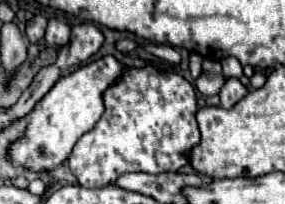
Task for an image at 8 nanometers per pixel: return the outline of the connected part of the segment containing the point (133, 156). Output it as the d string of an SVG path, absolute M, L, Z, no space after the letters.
M154 66L124 68L122 74L120 74L120 78L106 88L106 92L104 92L102 98L104 98L104 114L102 114L100 122L76 142L76 146L74 146L74 150L72 150L70 158L68 158L70 172L78 178L78 184L80 184L80 186L84 186L84 188L102 188L102 186L106 186L106 184L112 184L118 176L122 176L122 174L126 174L126 172L162 174L162 172L176 172L176 170L180 170L182 166L186 166L186 162L188 162L186 154L190 152L192 146L196 146L196 144L200 142L200 130L198 130L198 124L196 124L196 118L194 118L194 114L196 114L196 110L198 110L198 104L196 104L196 92L194 92L194 88L190 86L190 82L186 82L186 80L184 80L180 74L176 74L176 72L158 70L158 68L154 68Z

